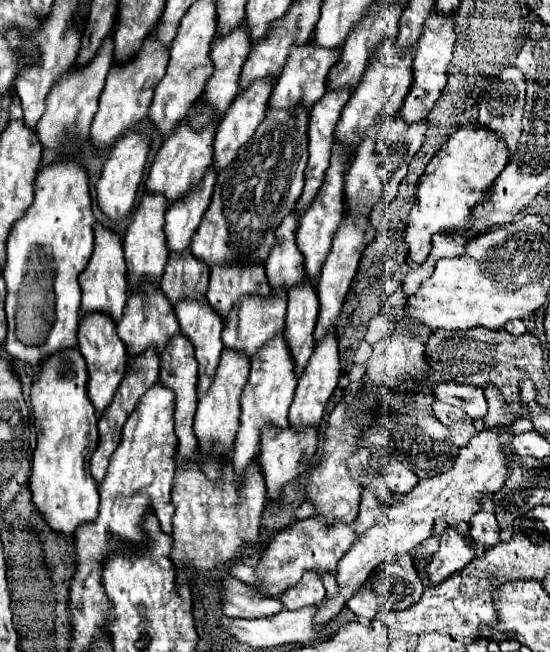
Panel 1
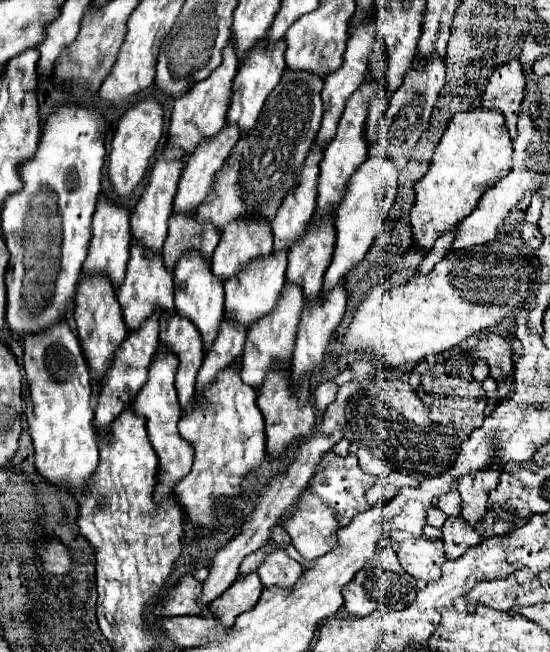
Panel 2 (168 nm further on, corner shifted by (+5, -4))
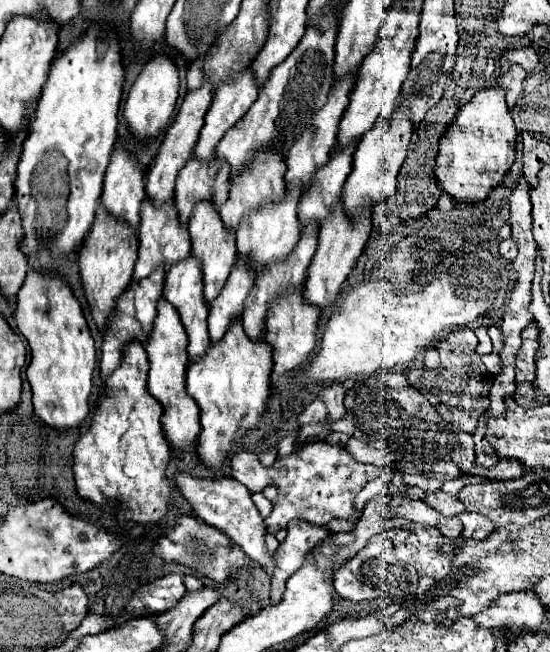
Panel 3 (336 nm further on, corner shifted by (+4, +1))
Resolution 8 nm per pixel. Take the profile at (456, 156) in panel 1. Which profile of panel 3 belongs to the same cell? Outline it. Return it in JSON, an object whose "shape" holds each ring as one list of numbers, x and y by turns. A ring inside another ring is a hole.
{"shape":[[490,87,478,91,468,103,464,103,454,117,452,125,448,125,444,137,440,139,440,149,436,157,434,177,436,185,442,193,448,193,456,203,480,203,484,201,494,187,504,181,504,175,510,171,516,155,516,127,506,107,506,93,500,87]]}

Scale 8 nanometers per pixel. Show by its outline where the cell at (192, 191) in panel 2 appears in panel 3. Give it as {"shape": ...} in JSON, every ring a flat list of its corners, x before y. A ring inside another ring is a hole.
{"shape":[[244,69,240,75,234,77,232,83,216,89,214,101,206,113,204,127,200,131,200,139,194,147,194,157,198,161,208,161,214,157,220,137,224,137,224,133,232,129,232,125,236,125,240,117,244,117,256,97,258,89,250,69]]}

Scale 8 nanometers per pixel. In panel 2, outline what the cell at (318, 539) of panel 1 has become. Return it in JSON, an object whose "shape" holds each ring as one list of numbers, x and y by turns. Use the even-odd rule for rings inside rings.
{"shape":[[255,572,247,578,239,578,225,594,211,602,211,616,223,626,233,626,241,612,247,612,255,606,261,592,263,584]]}

